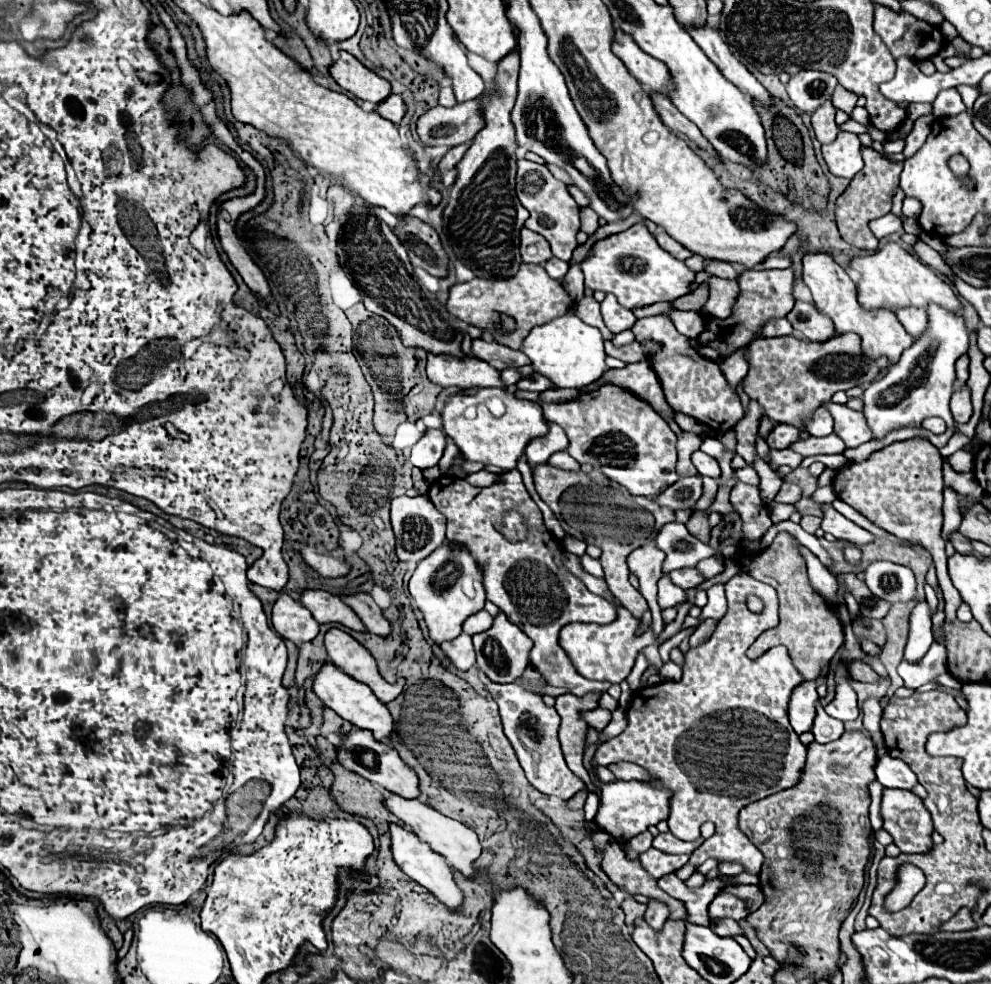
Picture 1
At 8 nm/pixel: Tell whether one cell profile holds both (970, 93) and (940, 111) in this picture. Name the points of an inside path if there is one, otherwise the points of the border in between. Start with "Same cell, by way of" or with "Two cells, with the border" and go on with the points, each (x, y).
Two cells, with the border (956, 87), (965, 104), (966, 110)

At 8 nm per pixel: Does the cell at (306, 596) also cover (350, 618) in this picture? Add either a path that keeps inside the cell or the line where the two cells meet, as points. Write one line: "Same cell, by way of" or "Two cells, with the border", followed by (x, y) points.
Same cell, by way of (329, 604)

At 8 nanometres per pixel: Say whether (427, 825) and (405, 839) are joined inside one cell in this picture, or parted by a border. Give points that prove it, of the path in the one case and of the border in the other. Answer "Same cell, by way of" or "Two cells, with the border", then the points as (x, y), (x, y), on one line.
Two cells, with the border (412, 830), (422, 842), (429, 844), (432, 850), (445, 856), (451, 869)

